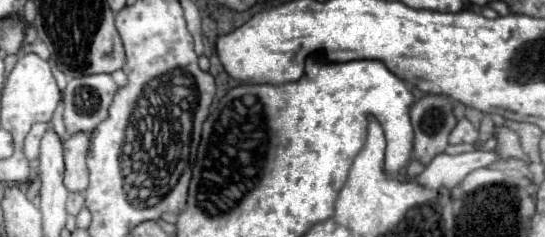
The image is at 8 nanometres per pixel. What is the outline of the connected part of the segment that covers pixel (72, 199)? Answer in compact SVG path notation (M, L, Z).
M71 193L71 195L69 195L67 211L69 211L71 215L77 215L77 213L83 209L83 205L85 205L85 197L83 197L83 193Z

